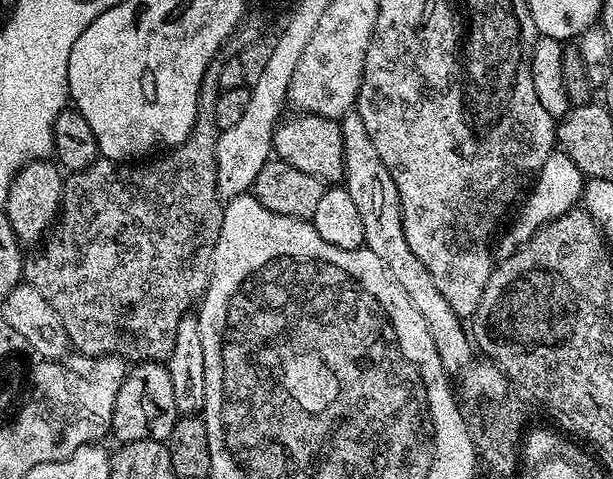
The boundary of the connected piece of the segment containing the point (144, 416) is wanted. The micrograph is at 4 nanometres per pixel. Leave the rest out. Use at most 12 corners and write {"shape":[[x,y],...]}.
{"shape":[[138,362],[118,388],[110,434],[167,443],[177,417],[164,362]]}

